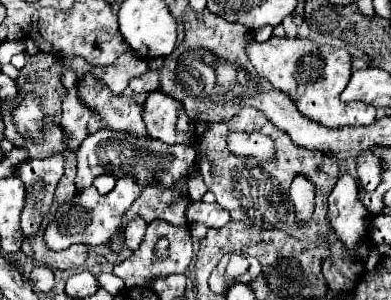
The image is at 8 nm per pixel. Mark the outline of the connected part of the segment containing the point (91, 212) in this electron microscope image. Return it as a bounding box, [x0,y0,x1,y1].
[43,177,141,251]

